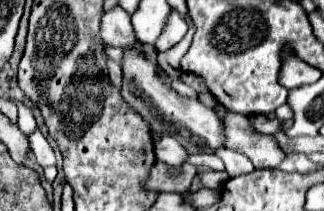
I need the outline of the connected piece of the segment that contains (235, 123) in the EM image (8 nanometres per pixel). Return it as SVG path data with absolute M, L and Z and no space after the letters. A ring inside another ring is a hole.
M228 113L226 125L226 147L244 153L252 159L256 169L276 169L286 153L278 147L278 141L270 135L258 133L248 117L240 113Z

